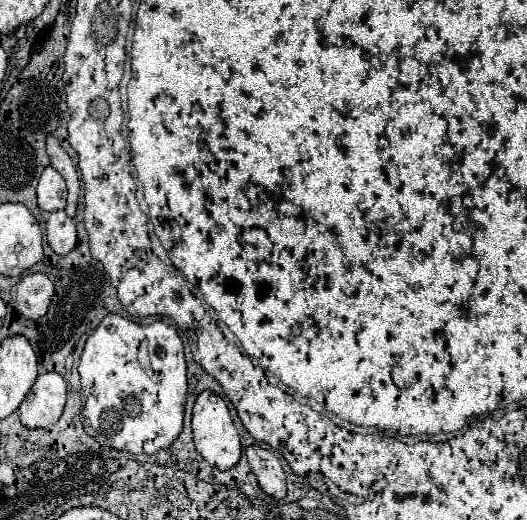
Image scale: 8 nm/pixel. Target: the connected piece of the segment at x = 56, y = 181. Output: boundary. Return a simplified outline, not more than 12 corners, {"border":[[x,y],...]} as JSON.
{"border":[[52,166],[42,172],[36,194],[46,212],[66,206],[66,182]]}

